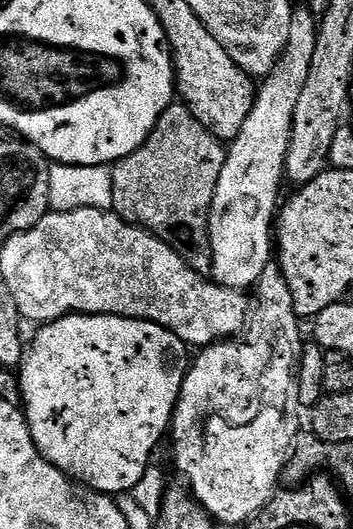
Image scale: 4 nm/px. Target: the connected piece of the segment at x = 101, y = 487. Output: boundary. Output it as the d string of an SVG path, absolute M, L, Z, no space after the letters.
M70 314L51 320L36 329L37 337L31 340L27 348L27 355L23 361L23 404L27 409L29 429L33 435L35 446L45 459L50 460L63 475L70 480L95 492L106 494L129 494L147 470L154 459L153 451L161 439L166 439L173 423L173 411L177 405L177 399L181 393L181 387L185 381L185 374L189 371L191 352L185 343L171 330L167 330L158 324L152 324L146 320L132 320L122 316L83 316Z

